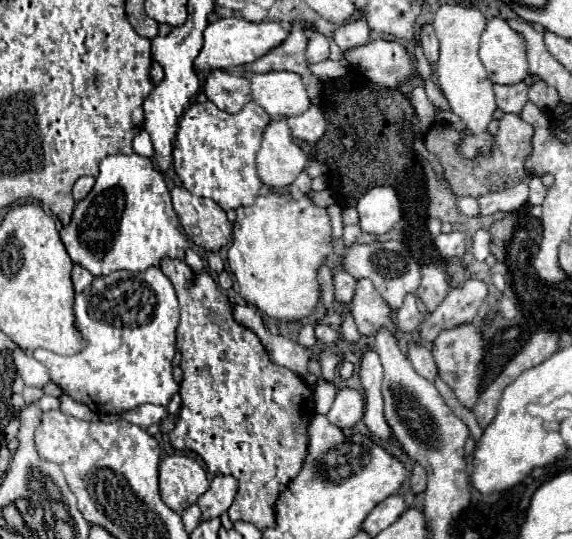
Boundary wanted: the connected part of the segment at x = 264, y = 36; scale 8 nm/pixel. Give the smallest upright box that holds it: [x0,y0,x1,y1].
[194,18,288,70]

